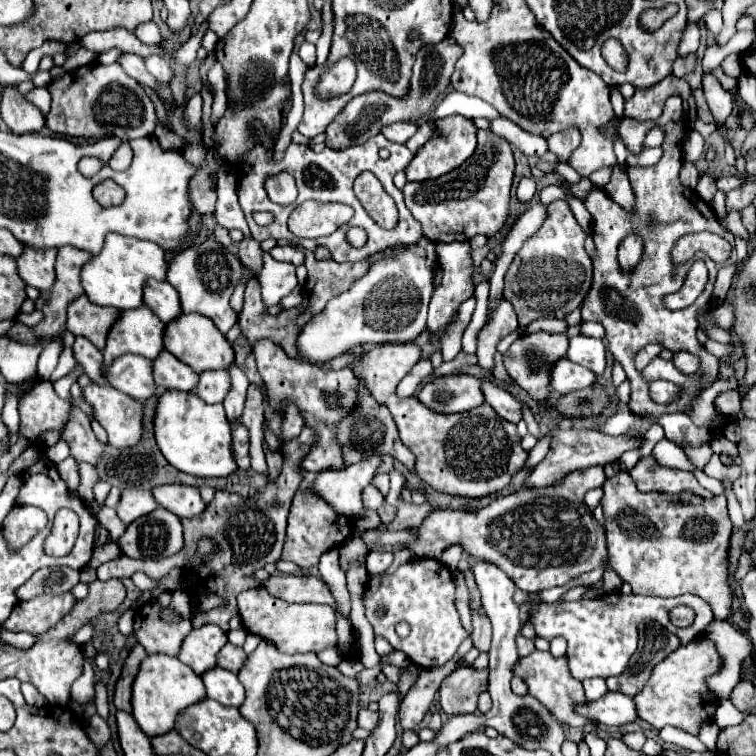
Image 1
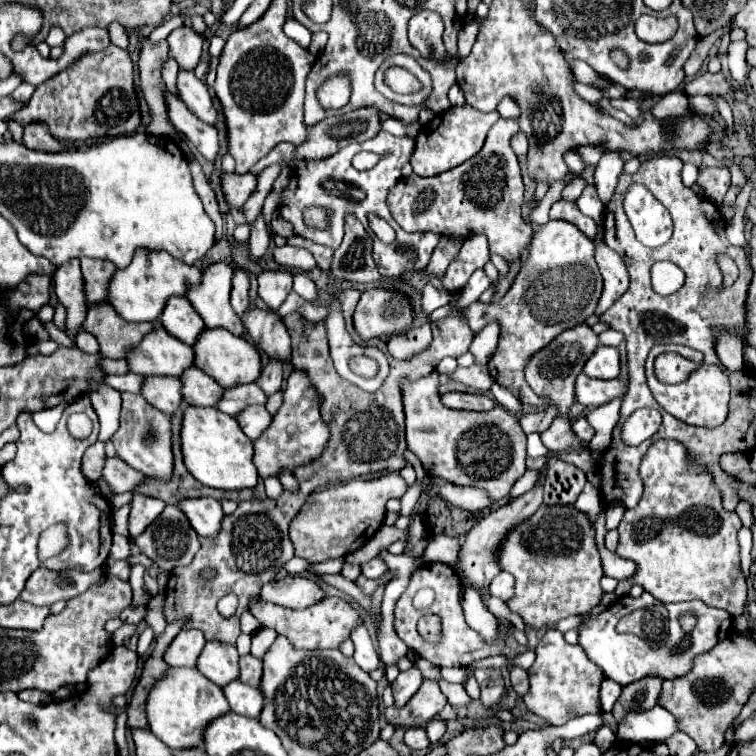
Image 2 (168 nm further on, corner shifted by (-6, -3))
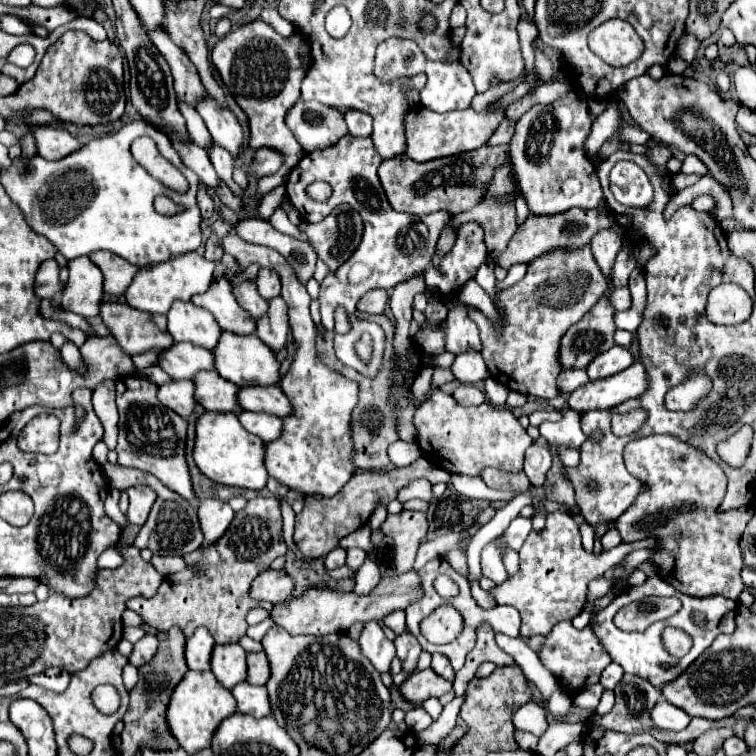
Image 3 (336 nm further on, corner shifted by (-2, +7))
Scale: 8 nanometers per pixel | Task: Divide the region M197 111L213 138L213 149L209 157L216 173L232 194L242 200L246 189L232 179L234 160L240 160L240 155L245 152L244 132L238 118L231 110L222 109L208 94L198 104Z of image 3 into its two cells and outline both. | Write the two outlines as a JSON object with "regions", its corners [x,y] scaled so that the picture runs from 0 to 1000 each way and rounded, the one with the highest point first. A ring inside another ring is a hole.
{"regions":[[[[275,124],[262,138],[261,147],[278,175],[282,189],[304,202],[308,212],[317,212],[317,205],[324,201],[324,185],[312,152],[303,144],[294,144]]],[[[282,189],[282,197],[276,202],[278,213],[280,213],[280,218],[283,218],[283,224],[286,229],[291,234],[291,238],[304,249],[307,257],[312,262],[320,265],[325,254],[324,249],[320,249],[316,243],[310,241],[308,235],[308,225],[310,225],[310,212],[306,208],[304,202],[300,202],[299,198],[294,197],[292,193]]]]}

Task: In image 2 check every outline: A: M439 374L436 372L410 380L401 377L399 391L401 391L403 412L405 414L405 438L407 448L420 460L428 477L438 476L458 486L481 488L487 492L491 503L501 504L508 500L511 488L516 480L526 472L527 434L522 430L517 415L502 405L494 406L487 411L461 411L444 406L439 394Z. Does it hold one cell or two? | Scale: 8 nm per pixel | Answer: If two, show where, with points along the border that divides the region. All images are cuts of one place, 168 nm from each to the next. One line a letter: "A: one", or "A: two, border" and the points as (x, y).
A: one

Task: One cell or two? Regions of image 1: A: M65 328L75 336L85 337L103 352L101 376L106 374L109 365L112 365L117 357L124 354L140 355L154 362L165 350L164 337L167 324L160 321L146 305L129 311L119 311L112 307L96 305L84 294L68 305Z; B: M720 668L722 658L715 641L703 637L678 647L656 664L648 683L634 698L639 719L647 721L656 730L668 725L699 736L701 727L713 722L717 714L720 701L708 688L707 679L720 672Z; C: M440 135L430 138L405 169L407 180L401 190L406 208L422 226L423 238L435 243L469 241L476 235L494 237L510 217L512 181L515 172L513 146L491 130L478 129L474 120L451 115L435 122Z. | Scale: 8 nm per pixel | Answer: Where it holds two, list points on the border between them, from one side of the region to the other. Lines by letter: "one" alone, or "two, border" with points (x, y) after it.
A: two, border (121, 311), (119, 318), (107, 332), (103, 351)
B: one
C: two, border (479, 129), (476, 132), (476, 146), (474, 150), (458, 167), (431, 179), (407, 181)

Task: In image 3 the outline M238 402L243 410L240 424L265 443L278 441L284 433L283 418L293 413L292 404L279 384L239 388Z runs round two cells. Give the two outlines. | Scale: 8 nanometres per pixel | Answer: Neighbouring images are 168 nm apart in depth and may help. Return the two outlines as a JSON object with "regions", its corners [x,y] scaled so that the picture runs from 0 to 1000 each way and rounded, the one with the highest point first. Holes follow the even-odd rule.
{"regions":[[[[369,508],[362,511],[325,511],[316,513],[315,532],[320,542],[336,546],[354,546],[370,554],[386,549],[388,538]]],[[[321,542],[316,549],[317,561],[329,574],[341,577],[351,586],[368,583],[373,577],[374,554],[354,546],[336,546]]]]}

